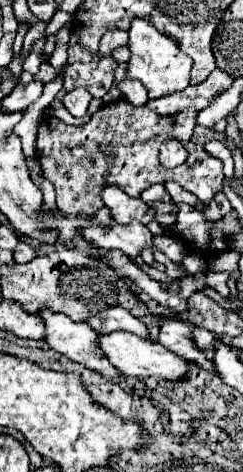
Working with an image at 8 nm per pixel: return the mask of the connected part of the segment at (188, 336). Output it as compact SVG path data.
M162 318L158 342L180 358L198 364L206 372L216 372L214 364L196 348L196 344L192 344L192 328L178 318Z

